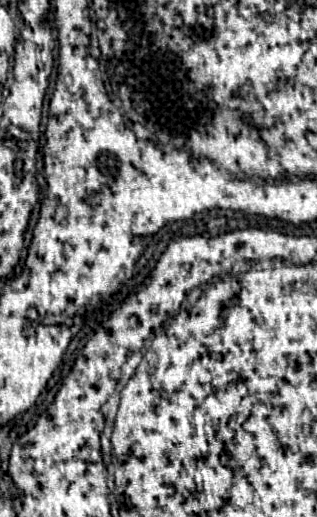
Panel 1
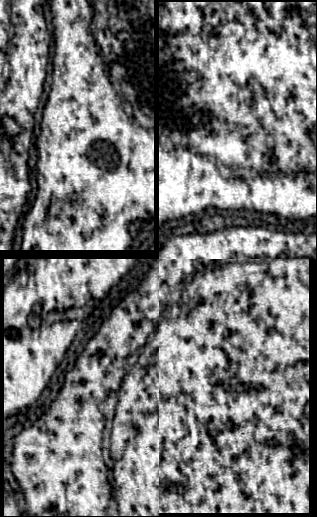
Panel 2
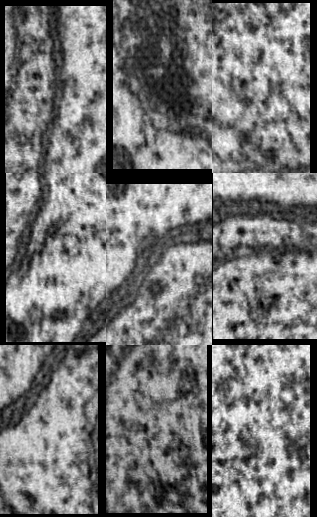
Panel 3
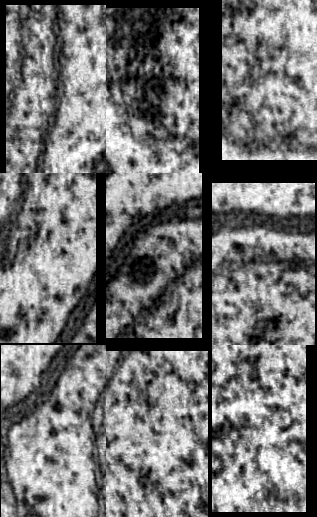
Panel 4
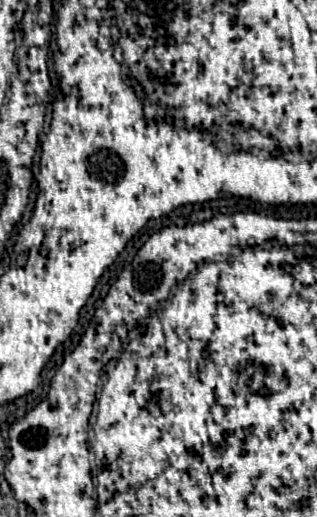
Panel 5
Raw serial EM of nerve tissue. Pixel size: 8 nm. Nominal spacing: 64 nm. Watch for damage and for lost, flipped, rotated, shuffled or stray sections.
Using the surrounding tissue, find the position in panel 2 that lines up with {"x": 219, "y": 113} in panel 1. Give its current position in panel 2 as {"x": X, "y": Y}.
{"x": 218, "y": 114}

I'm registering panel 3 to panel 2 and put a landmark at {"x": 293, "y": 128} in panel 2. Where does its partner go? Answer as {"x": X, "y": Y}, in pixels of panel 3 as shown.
{"x": 288, "y": 130}

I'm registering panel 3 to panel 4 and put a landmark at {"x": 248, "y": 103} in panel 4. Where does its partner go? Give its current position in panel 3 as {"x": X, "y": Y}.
{"x": 231, "y": 117}

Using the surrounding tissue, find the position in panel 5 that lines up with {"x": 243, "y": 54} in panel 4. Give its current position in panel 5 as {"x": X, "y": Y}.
{"x": 233, "y": 68}

